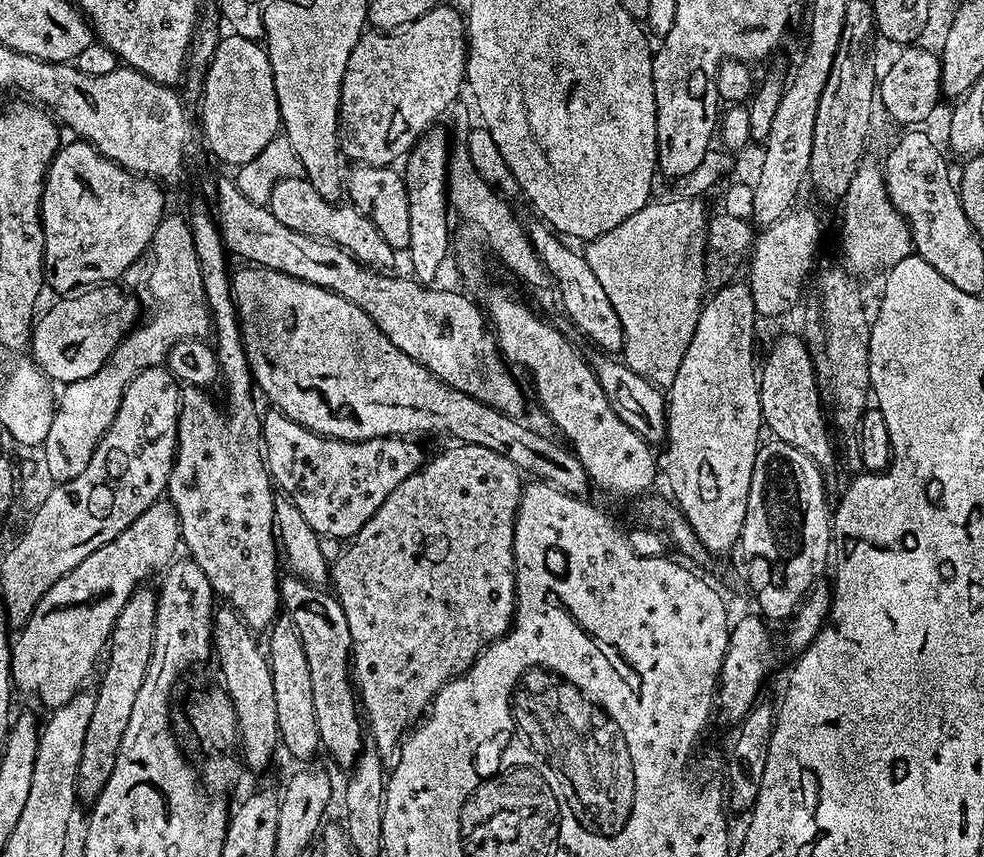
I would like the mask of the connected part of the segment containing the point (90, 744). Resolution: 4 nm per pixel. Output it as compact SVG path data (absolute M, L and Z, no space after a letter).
M141 586L133 592L126 606L122 606L122 614L118 614L106 649L108 665L100 676L100 688L95 689L94 714L90 714L90 726L86 726L86 742L82 742L82 758L78 762L76 794L81 801L96 800L102 786L106 786L106 778L110 778L110 770L114 770L114 758L122 742L122 734L126 734L126 722L130 722L134 698L138 698L142 678L146 678L155 621L156 592L148 589L148 586Z

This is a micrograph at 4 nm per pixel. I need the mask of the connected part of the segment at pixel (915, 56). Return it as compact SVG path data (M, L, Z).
M904 46L892 60L888 69L883 69L878 80L878 104L892 120L904 126L920 126L923 120L932 116L936 103L942 100L940 83L942 82L942 66L940 57L935 51L918 46Z

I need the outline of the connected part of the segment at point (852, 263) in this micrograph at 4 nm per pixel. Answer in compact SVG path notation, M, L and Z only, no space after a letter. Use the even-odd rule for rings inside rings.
M871 158L865 159L856 169L840 210L840 248L844 251L845 260L843 263L854 277L868 276L879 268L893 268L895 264L902 262L902 258L913 255L912 229L900 211L889 202L884 173L877 161L875 164Z

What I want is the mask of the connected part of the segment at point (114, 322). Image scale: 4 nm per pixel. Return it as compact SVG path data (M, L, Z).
M119 283L93 284L71 294L61 295L48 309L39 313L32 325L31 359L49 381L63 386L82 382L102 370L120 341L137 323L136 300Z

